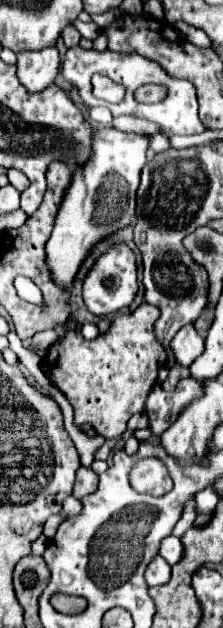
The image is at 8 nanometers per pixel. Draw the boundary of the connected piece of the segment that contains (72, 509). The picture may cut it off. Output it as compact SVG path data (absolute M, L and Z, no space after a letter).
M70 495L70 497L64 501L64 507L62 507L62 515L70 519L70 517L78 515L80 511L82 511L82 503Z

